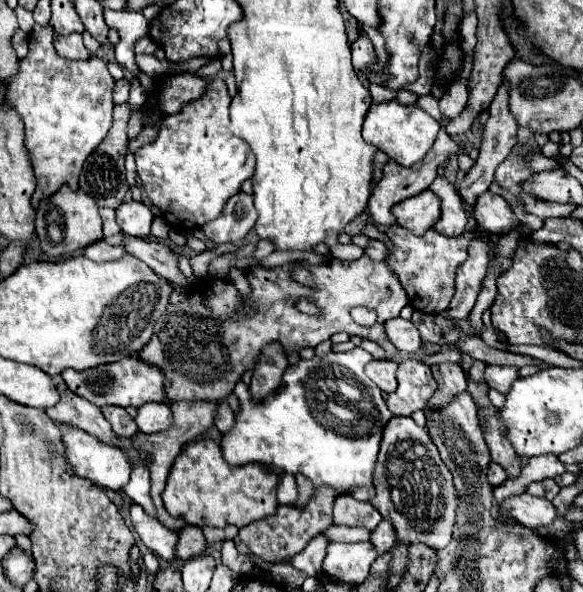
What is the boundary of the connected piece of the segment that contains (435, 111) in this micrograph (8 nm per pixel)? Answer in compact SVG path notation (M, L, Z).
M432 93L422 95L422 97L418 99L418 105L420 105L426 113L430 113L436 121L442 121L442 111L438 109L438 99L436 99L436 97L432 97Z

